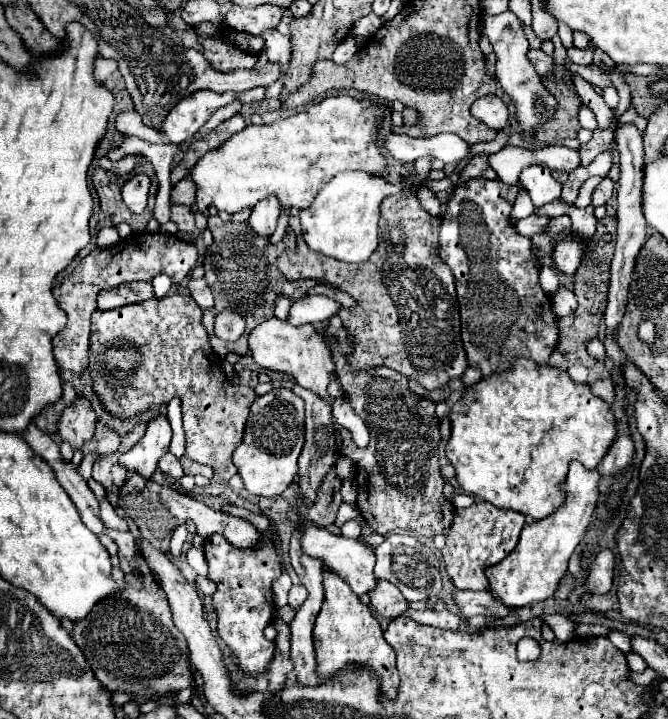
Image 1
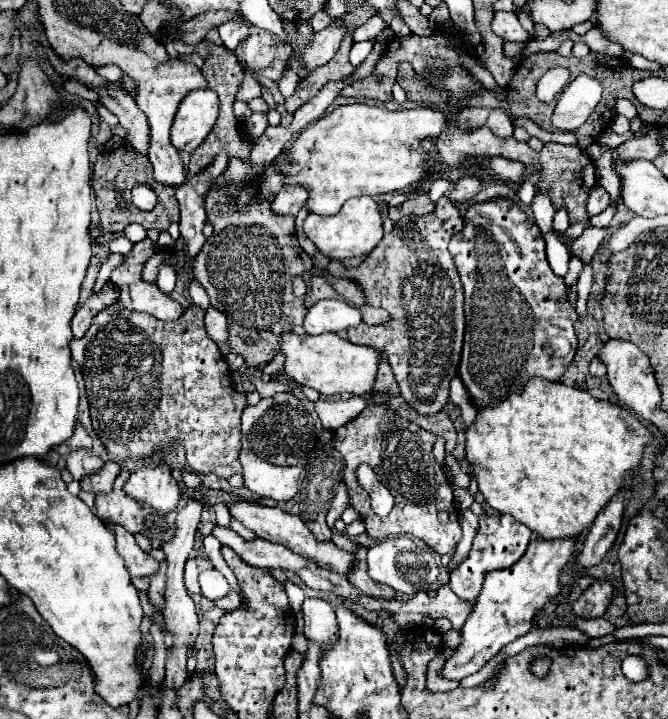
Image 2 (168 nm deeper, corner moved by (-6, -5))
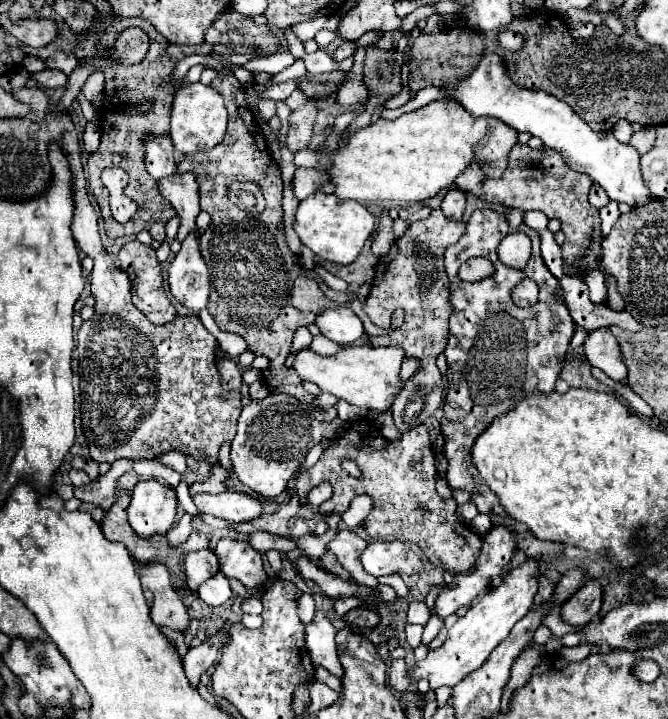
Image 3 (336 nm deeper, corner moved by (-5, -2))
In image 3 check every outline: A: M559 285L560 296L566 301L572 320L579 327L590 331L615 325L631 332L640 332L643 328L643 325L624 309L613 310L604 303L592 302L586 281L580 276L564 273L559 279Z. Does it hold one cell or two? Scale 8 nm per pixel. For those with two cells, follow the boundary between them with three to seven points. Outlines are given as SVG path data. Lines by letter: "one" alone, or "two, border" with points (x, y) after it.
A: one

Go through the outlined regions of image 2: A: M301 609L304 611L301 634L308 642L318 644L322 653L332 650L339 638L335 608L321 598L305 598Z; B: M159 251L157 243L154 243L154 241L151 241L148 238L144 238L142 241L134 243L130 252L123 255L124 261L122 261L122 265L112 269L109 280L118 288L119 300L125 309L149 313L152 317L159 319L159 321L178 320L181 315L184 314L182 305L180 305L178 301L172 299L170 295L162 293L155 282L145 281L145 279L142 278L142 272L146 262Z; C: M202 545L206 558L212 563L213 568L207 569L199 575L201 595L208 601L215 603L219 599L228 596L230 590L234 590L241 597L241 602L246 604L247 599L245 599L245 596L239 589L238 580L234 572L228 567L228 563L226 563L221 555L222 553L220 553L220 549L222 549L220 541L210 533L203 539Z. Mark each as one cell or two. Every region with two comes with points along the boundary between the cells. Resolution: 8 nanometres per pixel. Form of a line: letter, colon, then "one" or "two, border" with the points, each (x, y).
A: one
B: one
C: two, border (213, 568), (215, 567), (221, 573), (231, 589)

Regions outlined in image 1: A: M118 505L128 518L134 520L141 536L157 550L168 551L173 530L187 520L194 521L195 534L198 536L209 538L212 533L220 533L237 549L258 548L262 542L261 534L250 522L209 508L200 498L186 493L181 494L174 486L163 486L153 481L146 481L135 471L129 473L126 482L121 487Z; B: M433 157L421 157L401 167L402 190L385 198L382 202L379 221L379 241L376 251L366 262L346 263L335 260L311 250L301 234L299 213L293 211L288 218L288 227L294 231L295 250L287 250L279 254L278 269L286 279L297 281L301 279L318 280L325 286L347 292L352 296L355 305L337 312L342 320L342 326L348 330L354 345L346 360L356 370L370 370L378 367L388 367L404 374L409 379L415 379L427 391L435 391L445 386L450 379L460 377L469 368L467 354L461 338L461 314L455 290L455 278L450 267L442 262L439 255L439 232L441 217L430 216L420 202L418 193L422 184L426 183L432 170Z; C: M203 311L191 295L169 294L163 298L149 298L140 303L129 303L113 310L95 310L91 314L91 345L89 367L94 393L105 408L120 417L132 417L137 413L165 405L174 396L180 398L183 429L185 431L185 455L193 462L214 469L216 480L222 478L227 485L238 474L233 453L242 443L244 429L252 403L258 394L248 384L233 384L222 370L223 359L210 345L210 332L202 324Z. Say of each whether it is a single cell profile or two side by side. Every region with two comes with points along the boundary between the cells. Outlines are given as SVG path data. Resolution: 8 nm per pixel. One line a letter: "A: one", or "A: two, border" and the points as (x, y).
A: one
B: one
C: one

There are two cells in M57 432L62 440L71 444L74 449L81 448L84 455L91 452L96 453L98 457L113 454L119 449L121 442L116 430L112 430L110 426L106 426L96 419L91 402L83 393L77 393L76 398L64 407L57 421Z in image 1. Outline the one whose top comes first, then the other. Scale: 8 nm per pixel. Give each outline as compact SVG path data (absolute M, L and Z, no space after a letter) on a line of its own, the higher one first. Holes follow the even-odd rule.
M83 393L69 402L61 412L57 421L57 432L63 441L74 449L80 449L87 441L91 441L95 429L96 414L92 404Z
M95 420L92 439L87 441L85 445L82 445L81 450L84 455L94 452L98 457L101 457L116 452L119 449L120 442L121 439L116 430L112 430L110 426L106 426L100 420Z

